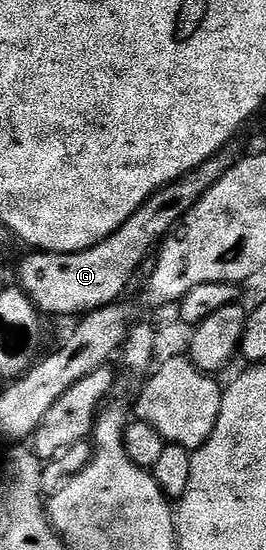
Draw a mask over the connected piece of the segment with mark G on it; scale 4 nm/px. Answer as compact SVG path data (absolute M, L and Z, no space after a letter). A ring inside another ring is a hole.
M228 146L217 155L210 156L201 166L154 192L117 231L97 242L97 246L80 252L32 251L32 256L25 257L20 264L18 261L18 287L27 293L42 313L49 312L53 316L79 318L104 308L106 304L116 303L122 297L119 295L130 286L131 279L138 274L139 267L146 262L155 239L157 244L160 238L166 237L240 159L241 152L235 146Z

